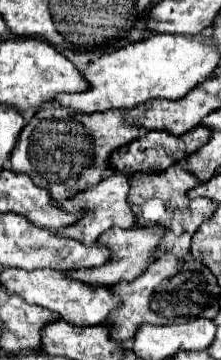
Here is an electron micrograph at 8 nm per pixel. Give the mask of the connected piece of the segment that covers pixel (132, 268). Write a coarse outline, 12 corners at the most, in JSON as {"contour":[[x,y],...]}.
{"contour":[[111,227],[97,243],[111,261],[71,271],[89,285],[137,279],[155,261],[165,229]]}

